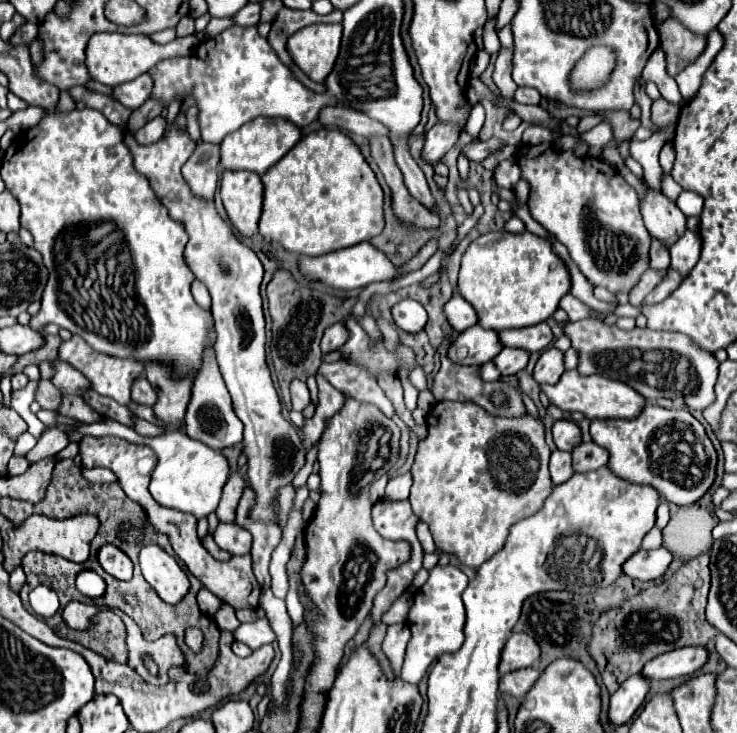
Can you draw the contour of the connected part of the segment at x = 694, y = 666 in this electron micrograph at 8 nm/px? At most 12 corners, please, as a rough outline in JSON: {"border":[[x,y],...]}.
{"border":[[684,646],[650,660],[646,678],[680,678],[700,670],[710,652]]}

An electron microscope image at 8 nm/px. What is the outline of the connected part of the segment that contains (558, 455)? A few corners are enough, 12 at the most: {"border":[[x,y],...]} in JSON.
{"border":[[554,450],[550,476],[554,484],[566,482],[574,474],[570,452]]}

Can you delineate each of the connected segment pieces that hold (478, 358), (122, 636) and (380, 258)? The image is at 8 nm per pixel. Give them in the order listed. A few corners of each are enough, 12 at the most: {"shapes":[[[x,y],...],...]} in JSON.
{"shapes":[[[480,324],[460,332],[450,360],[486,364],[504,348],[496,330]],[[98,612],[86,630],[62,614],[46,620],[60,636],[126,664],[126,630],[114,612]],[[431,240],[402,268],[360,242],[300,260],[306,278],[354,290],[420,269],[436,252]]]}

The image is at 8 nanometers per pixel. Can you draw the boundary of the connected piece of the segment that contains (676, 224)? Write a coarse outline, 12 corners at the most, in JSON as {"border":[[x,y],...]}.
{"border":[[648,184],[640,214],[650,236],[672,246],[686,230],[678,206]]}

